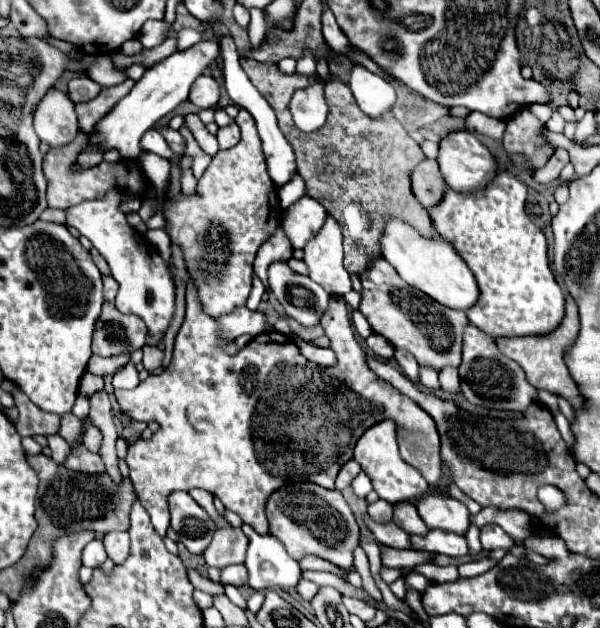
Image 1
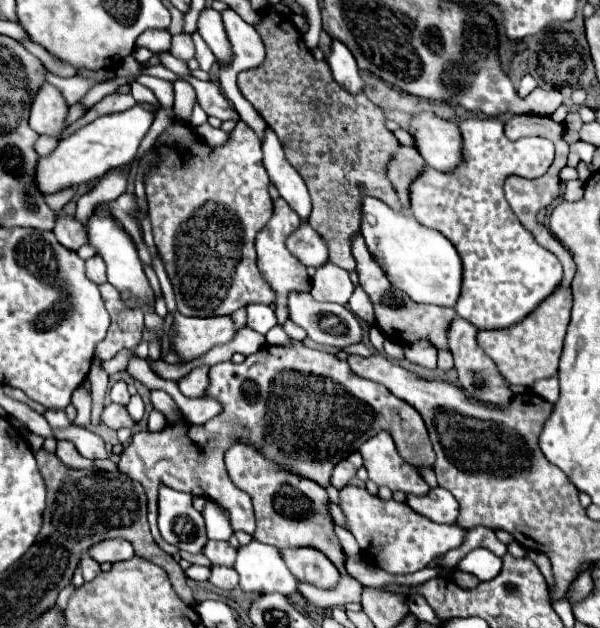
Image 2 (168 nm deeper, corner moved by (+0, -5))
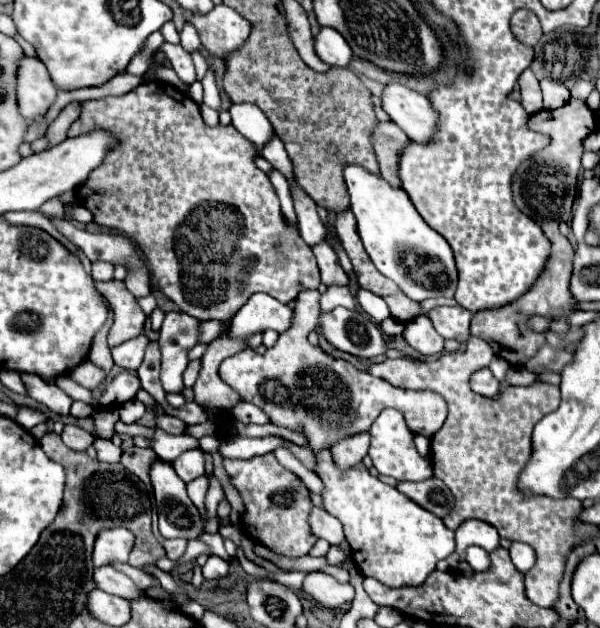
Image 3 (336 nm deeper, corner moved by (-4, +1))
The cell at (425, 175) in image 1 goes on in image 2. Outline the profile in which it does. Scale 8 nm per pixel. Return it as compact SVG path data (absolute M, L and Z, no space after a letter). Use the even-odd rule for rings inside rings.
M400 146L400 152L396 152L396 156L388 162L388 168L386 168L388 178L390 178L392 186L396 188L398 198L402 202L402 208L406 212L410 210L408 188L410 188L412 180L422 172L424 166L426 166L424 158L412 146Z

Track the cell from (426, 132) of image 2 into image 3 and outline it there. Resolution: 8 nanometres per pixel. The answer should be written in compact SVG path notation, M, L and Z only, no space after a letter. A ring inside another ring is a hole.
M388 84L382 96L382 108L412 142L428 146L434 138L438 112L426 96L412 92L402 84Z

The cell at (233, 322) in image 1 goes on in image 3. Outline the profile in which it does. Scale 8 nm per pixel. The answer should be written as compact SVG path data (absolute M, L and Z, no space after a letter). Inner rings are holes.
M168 312L160 328L160 352L162 372L160 382L166 392L182 392L182 372L188 366L188 352L198 344L202 320L188 316L186 312Z

